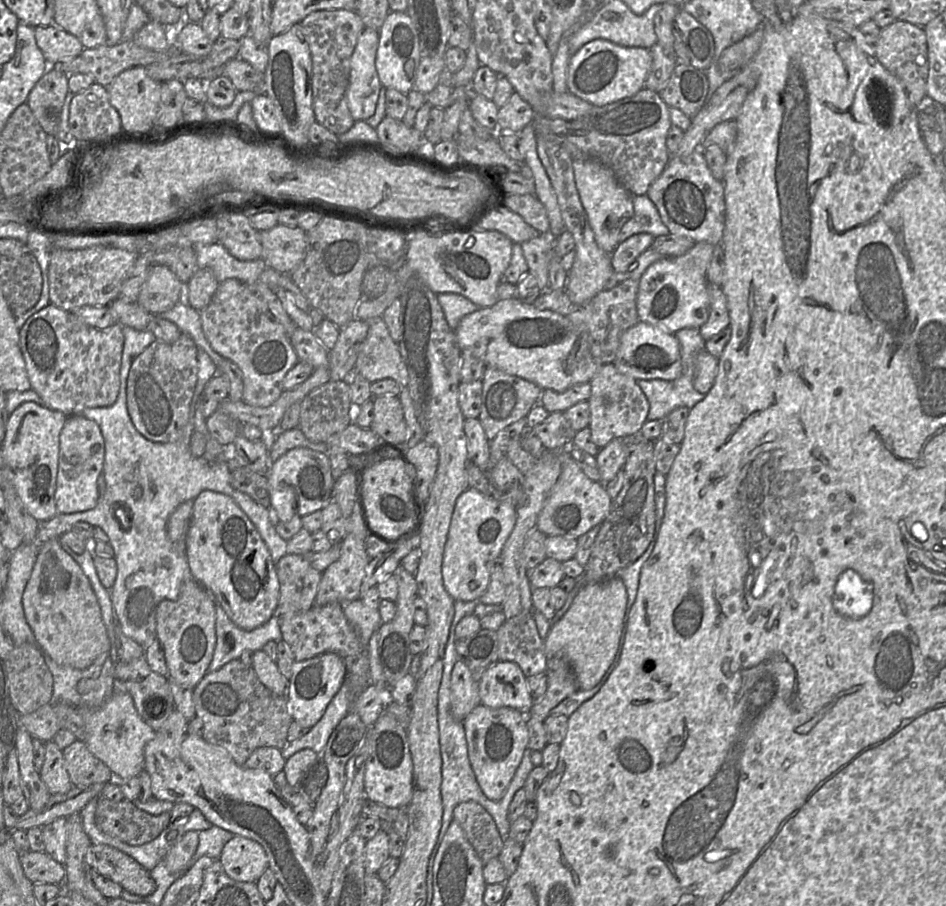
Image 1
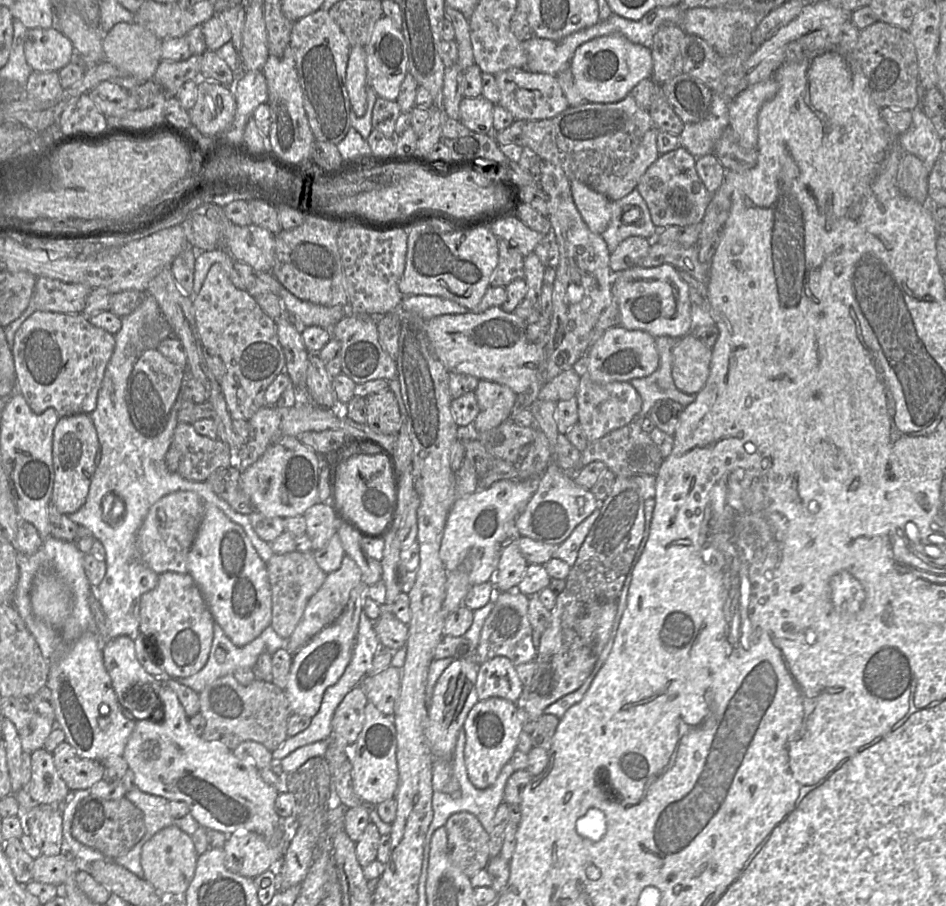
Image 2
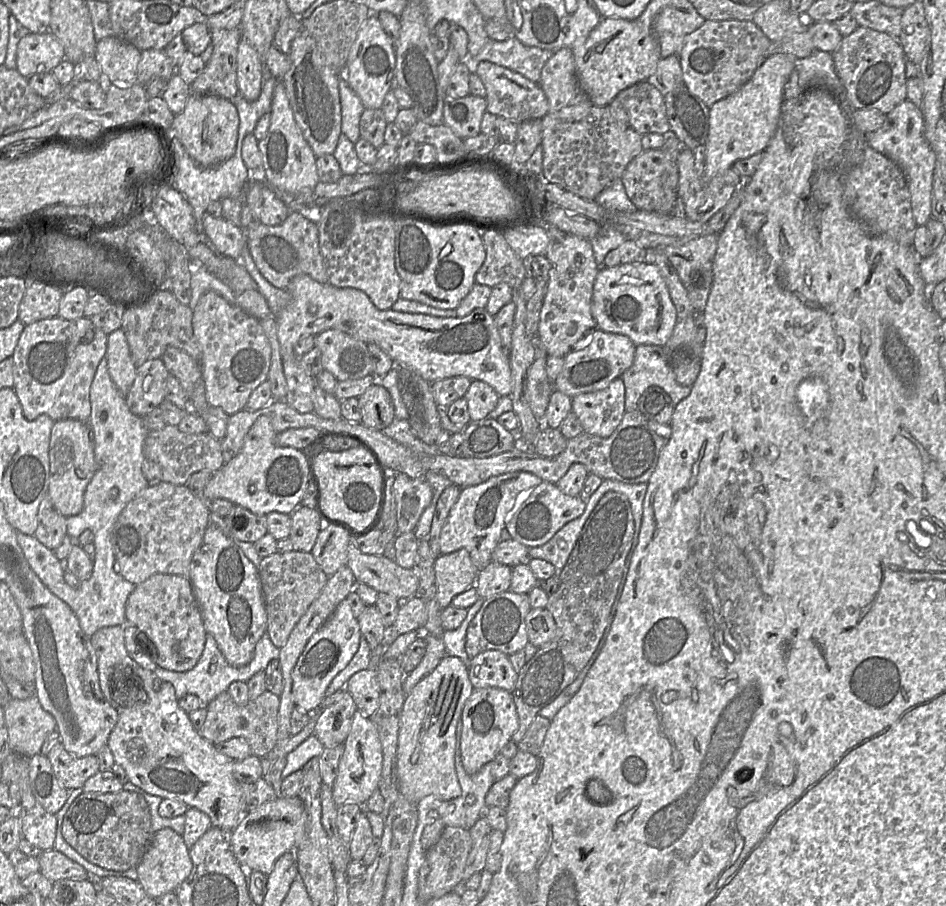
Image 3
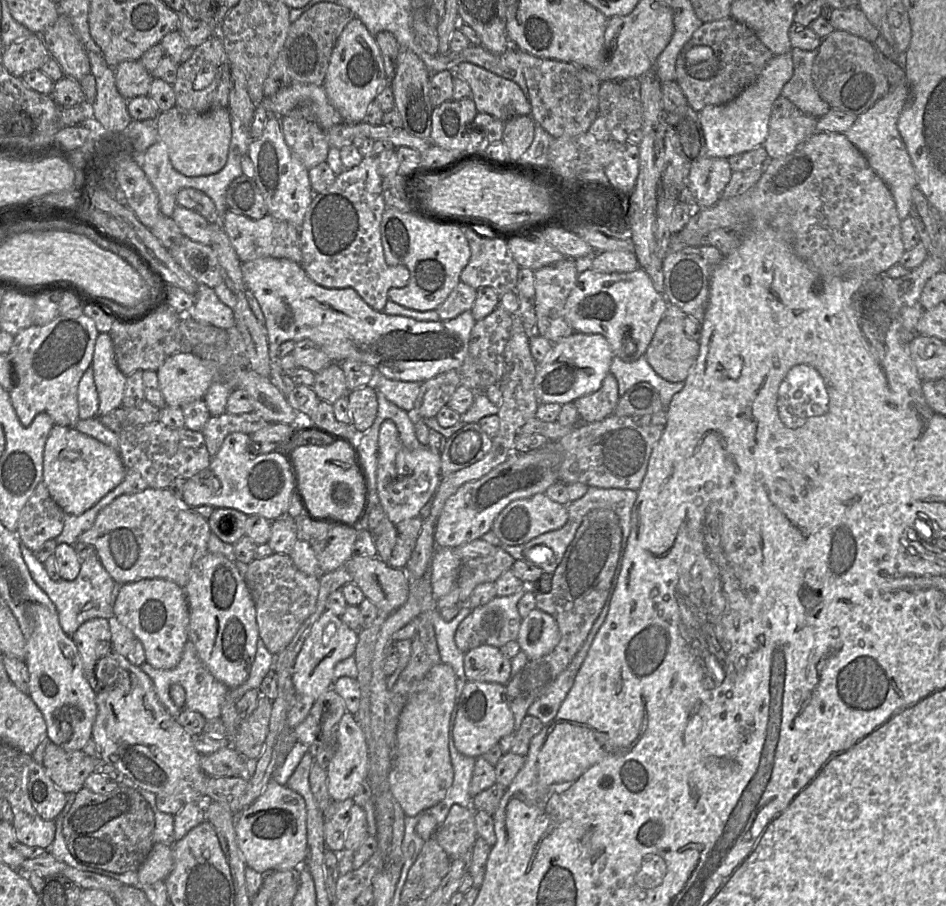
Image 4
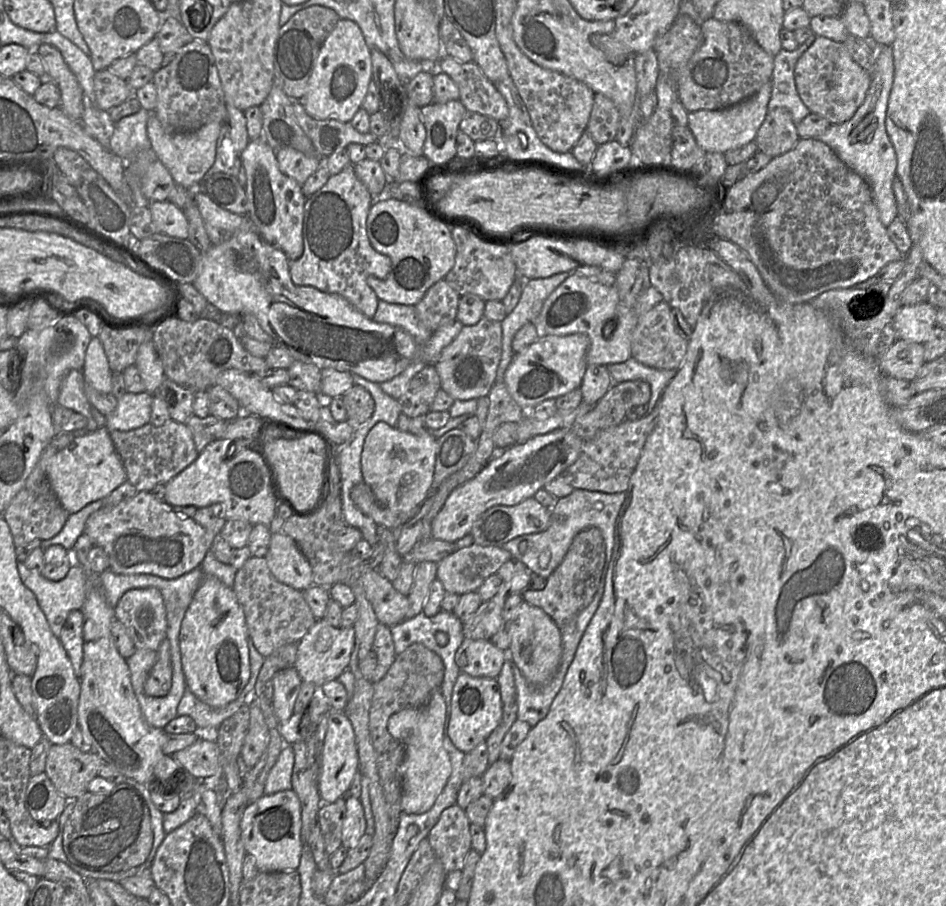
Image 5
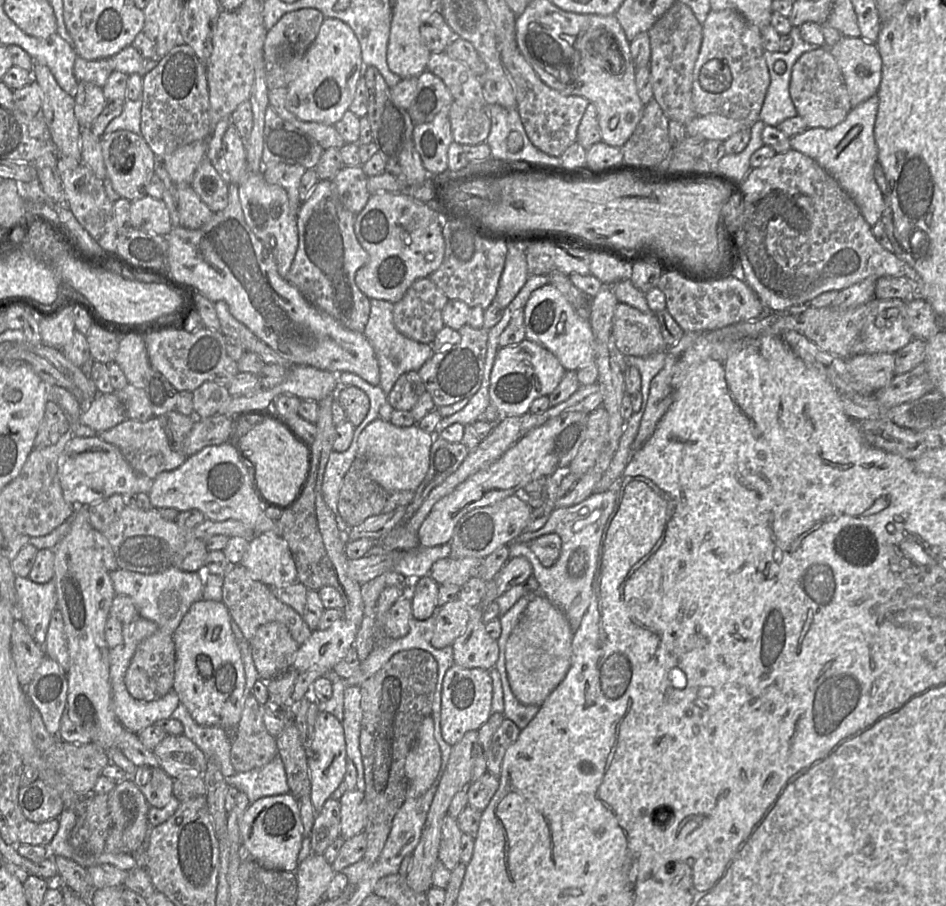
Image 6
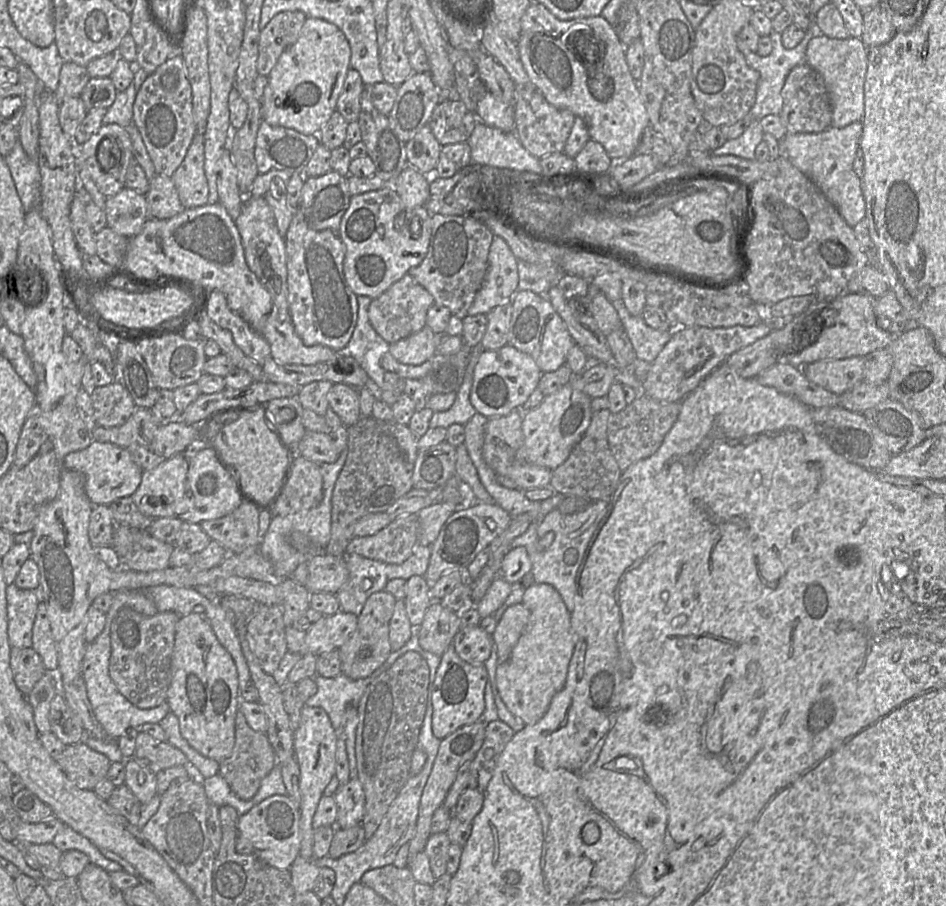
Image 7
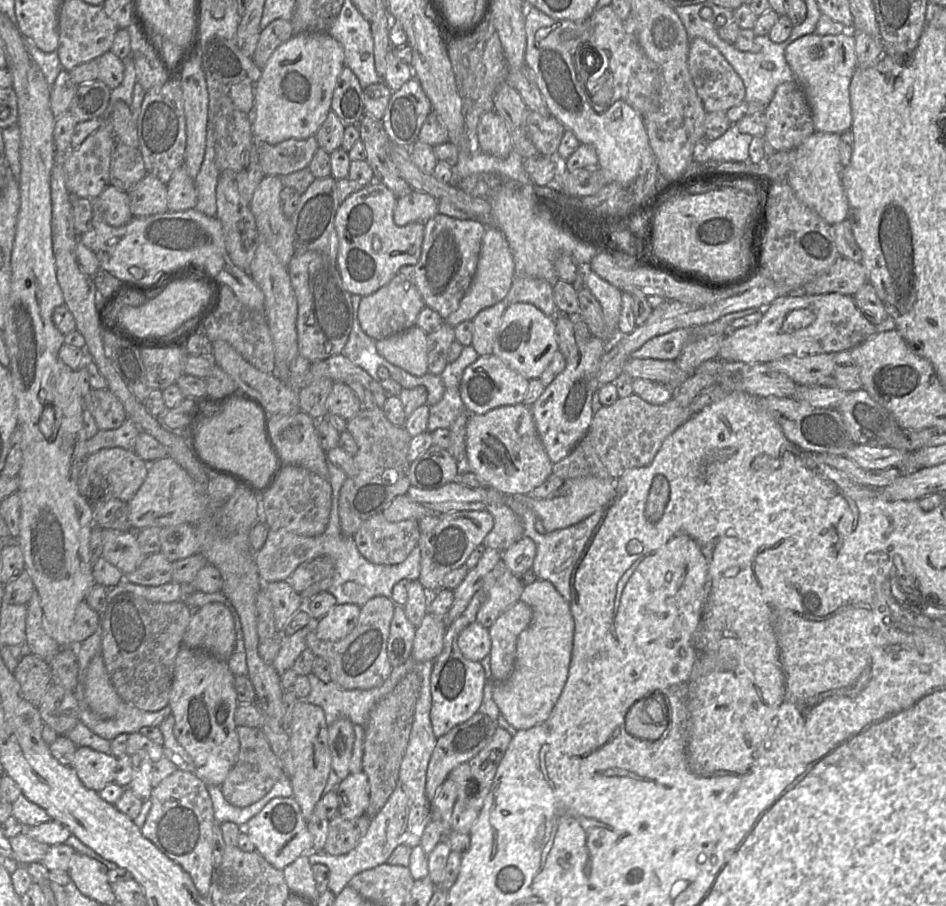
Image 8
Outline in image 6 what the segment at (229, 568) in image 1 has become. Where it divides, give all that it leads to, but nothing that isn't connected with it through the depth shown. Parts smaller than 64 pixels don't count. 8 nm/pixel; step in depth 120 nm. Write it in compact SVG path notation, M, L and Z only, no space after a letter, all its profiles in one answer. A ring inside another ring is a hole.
M199 599L183 616L174 631L175 665L173 690L192 719L201 726L219 726L227 732L235 732L241 719L246 696L245 672L238 642L231 628L231 617L222 601Z

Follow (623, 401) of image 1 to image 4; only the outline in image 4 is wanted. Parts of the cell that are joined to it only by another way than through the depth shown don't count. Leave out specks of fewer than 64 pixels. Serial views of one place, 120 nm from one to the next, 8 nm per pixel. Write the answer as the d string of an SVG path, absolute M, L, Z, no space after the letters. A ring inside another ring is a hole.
M608 373L596 392L583 395L573 402L581 421L592 423L612 415L618 400L618 382L613 374Z

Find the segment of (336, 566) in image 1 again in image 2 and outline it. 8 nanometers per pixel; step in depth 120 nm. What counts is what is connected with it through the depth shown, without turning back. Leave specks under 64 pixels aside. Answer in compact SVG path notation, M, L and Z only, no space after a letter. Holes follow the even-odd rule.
M345 554L340 567L337 570L326 574L323 584L308 601L304 613L295 630L286 640L285 648L291 654L296 653L320 630L337 620L347 605L350 592L360 581L360 568L354 560Z

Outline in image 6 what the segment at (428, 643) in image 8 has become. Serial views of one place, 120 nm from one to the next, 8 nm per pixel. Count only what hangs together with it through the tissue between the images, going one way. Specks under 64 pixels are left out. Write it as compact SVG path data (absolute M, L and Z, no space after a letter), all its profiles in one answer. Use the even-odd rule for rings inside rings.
M460 599L437 606L431 617L435 617L436 625L430 644L436 649L453 645L456 638L461 636L471 617L471 607Z

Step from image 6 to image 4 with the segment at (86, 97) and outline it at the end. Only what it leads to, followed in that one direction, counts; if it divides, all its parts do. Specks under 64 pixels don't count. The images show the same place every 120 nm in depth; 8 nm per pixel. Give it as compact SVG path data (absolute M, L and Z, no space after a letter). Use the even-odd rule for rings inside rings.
M139 60L122 62L113 70L117 90L125 99L148 94L154 79Z

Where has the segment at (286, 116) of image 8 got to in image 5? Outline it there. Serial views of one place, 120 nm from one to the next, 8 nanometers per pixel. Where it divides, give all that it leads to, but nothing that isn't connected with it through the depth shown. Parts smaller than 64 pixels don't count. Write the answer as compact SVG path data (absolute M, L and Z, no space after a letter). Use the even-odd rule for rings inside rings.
M340 19L320 48L306 92L297 100L315 119L350 122L361 108L370 82L371 49L357 23Z

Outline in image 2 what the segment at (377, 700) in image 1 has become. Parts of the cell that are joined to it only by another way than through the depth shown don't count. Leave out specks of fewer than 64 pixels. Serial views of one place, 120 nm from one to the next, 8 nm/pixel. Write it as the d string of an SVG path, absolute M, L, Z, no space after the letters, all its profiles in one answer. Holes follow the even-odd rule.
M360 687L350 691L334 713L331 740L351 746L363 729L365 708L368 703L368 699Z

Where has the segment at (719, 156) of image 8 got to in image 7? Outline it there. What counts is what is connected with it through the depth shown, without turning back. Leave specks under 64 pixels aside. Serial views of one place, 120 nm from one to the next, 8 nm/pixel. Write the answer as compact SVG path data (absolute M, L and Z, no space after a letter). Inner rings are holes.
M752 120L745 131L737 138L712 151L716 156L733 155L744 159L755 159L755 149L763 139L763 129L759 120Z

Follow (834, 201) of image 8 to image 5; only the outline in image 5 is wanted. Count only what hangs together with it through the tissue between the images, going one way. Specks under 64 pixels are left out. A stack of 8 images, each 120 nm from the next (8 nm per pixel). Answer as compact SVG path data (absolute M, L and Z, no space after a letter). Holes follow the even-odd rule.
M882 46L870 75L871 84L866 98L855 114L846 122L830 125L816 138L827 144L849 169L868 183L880 220L887 227L899 215L893 191L893 182L897 177L897 158L885 127L888 100L894 79L891 46Z

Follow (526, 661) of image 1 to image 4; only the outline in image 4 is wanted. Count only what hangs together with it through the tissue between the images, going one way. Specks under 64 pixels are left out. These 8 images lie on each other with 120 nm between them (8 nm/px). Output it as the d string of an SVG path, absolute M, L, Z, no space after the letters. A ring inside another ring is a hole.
M527 584L514 594L507 596L495 596L488 603L478 606L459 624L455 633L455 642L464 654L480 645L501 647L509 641L517 639L522 617L518 611L518 601L523 596Z

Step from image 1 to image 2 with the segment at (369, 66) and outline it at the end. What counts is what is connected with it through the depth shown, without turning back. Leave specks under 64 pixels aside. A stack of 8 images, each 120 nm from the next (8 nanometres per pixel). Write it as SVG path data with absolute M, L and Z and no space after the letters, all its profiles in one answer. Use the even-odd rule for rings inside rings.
M364 46L351 48L346 68L346 89L350 98L352 111L363 116L367 108L367 69Z

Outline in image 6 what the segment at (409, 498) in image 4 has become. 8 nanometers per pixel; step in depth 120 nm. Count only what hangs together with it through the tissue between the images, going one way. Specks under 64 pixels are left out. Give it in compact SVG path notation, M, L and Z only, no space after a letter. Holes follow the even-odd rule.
M377 418L360 433L356 457L364 460L370 477L383 488L414 492L428 471L433 442L433 433L423 431L417 424L399 427Z

